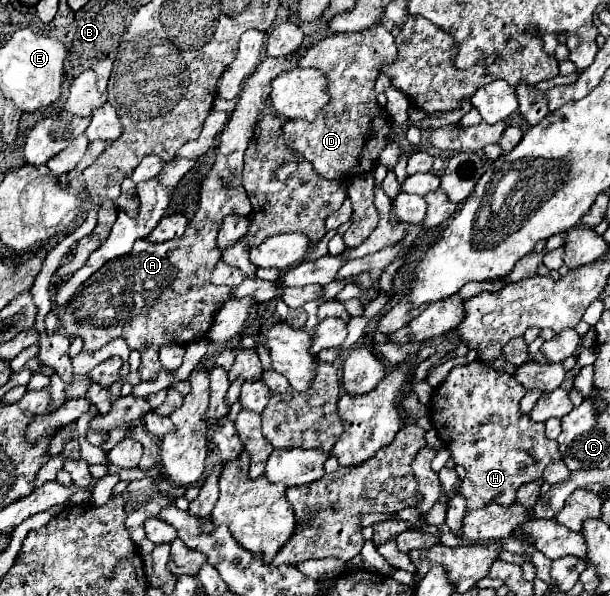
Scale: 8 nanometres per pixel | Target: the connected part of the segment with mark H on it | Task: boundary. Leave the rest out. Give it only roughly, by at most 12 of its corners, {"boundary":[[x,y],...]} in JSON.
{"boundary":[[478,361],[432,391],[468,511],[560,461],[526,389]]}

